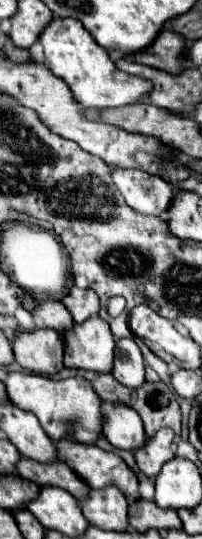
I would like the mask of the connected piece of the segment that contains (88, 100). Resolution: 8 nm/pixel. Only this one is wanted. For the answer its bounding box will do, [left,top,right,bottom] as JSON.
[38,17,152,109]

